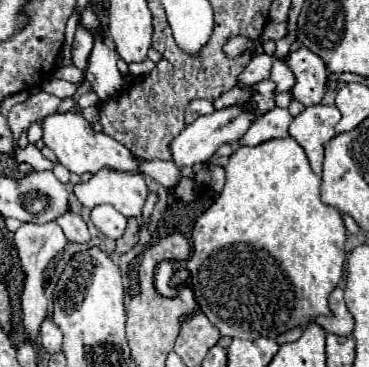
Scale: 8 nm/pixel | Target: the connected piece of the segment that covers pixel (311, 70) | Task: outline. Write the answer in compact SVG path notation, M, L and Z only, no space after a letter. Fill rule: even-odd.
M301 46L285 56L285 64L295 76L295 86L291 88L291 98L299 100L303 106L321 104L325 94L327 68L325 62L311 50Z

